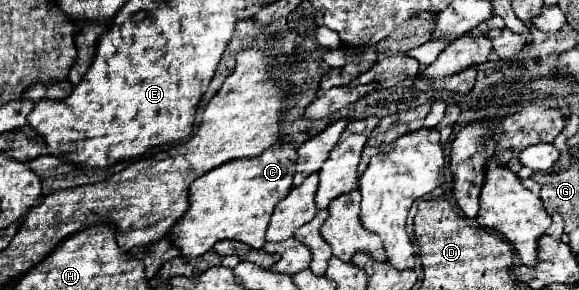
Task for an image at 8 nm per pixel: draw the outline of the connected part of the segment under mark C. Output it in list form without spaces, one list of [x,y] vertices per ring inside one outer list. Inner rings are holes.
[[[275,144],[253,158],[239,158],[203,174],[189,188],[189,210],[173,226],[179,234],[179,248],[185,258],[205,254],[219,240],[239,240],[253,248],[265,244],[267,224],[273,208],[293,188],[297,148],[293,144]]]

